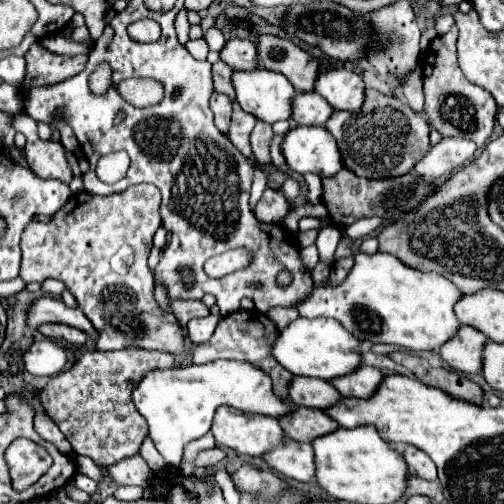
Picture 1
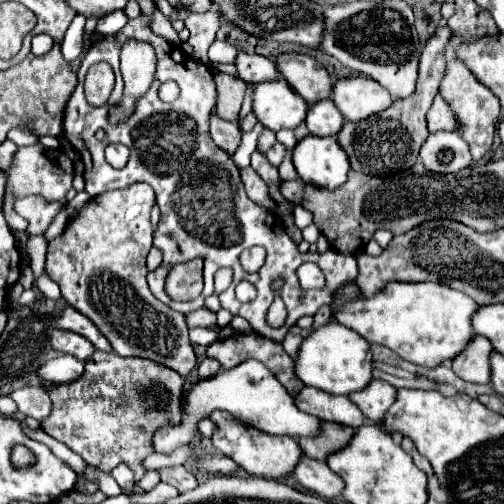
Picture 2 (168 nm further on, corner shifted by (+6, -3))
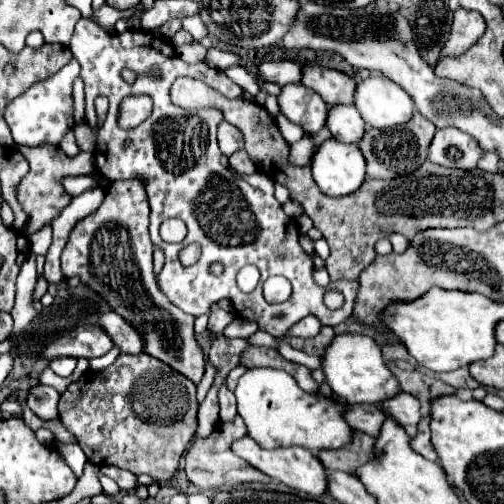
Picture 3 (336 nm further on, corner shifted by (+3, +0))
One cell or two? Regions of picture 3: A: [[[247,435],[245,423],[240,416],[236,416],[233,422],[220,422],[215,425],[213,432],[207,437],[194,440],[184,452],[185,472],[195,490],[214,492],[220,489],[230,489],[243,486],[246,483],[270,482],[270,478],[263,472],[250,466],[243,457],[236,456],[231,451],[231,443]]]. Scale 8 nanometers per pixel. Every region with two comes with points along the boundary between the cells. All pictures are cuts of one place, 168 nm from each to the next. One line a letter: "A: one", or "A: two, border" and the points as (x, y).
A: one

